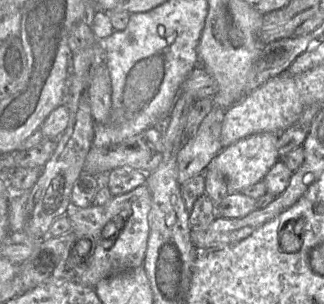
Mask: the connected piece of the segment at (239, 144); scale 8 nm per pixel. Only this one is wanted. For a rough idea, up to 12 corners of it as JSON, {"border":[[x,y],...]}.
{"border":[[262,132],[212,163],[229,193],[257,184],[279,160],[279,135]]}

